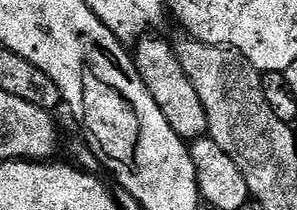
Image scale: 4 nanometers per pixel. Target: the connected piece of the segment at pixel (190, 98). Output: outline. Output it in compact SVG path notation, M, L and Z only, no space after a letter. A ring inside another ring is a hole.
M145 35L135 42L134 60L138 75L142 75L142 83L146 83L146 91L150 91L154 103L158 103L158 111L166 115L166 123L186 142L194 142L205 136L208 132L208 120L206 109L202 107L202 101L198 99L198 93L186 79L186 71L182 71L182 63L176 57L176 50L171 44L167 45L158 37Z

